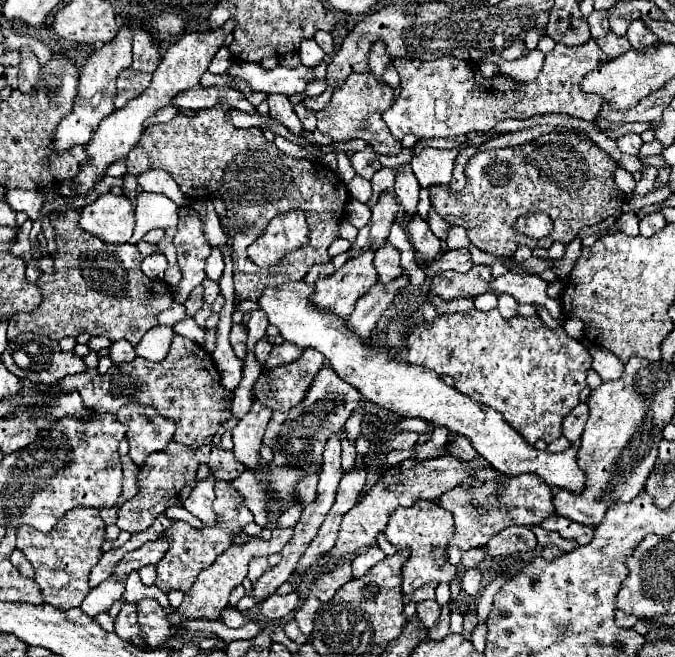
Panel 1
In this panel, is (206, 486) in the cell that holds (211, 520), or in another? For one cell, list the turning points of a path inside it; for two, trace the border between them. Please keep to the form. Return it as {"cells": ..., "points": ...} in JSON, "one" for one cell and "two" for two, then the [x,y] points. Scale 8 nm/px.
{"cells":"one","points":[[198,499]]}

